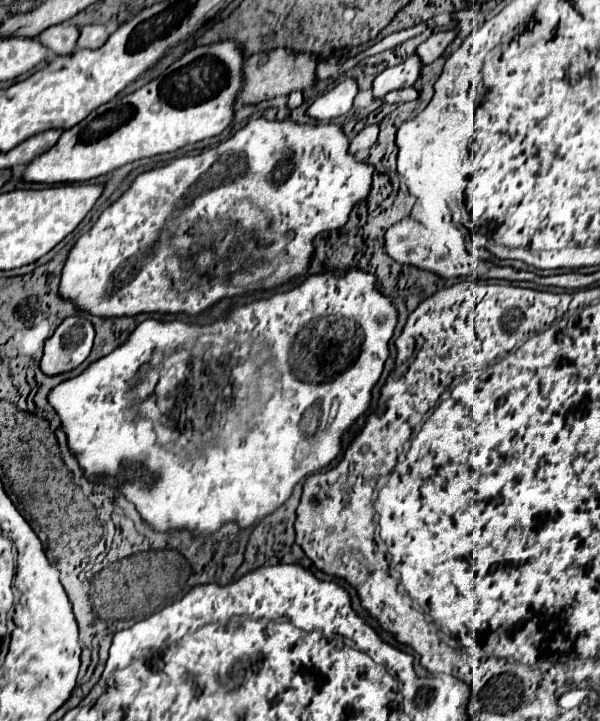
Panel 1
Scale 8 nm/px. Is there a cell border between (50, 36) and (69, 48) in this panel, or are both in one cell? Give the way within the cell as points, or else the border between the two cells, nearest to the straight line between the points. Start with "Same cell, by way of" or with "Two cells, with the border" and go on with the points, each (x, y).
Same cell, by way of (68, 48)

